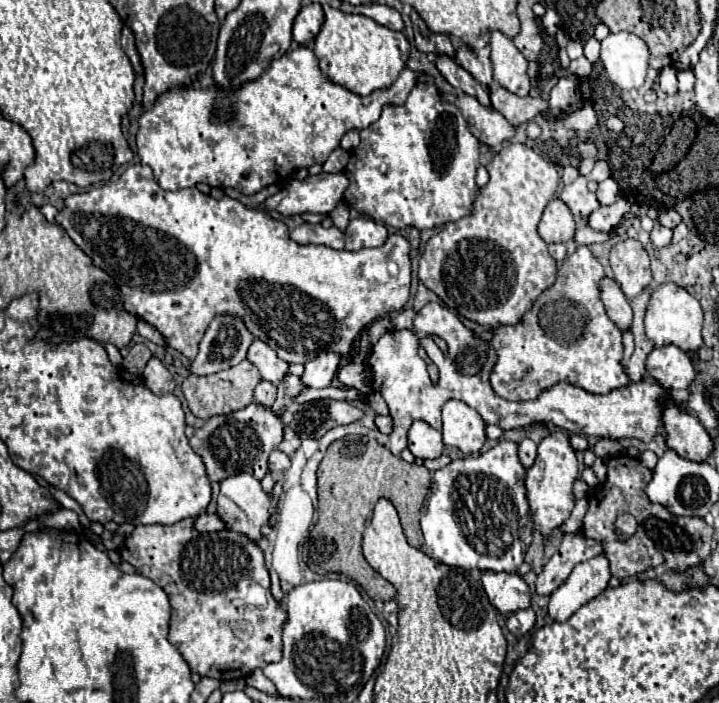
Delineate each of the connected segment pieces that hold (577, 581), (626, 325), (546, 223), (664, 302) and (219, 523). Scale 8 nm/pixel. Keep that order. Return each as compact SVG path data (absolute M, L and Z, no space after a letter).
M598 555L584 563L578 563L564 585L560 585L548 603L548 615L552 621L566 621L570 619L582 605L598 597L610 581L608 559Z
M610 277L602 279L600 287L602 287L602 303L606 307L608 317L616 323L620 331L628 331L632 327L632 307L628 305L628 299L624 297L622 289Z
M552 199L542 215L538 233L546 243L566 243L574 239L576 221L572 211L560 199Z
M660 283L650 295L644 327L648 339L654 341L658 347L676 345L684 351L696 351L702 345L702 307L694 295L690 295L676 283Z
M202 513L202 515L196 519L196 527L198 527L198 531L202 531L202 533L212 533L212 531L222 531L226 525L224 525L224 521L218 517L218 513Z

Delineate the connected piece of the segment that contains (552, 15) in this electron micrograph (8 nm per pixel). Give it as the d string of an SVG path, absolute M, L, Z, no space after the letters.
M547 8L541 17L541 24L544 31L549 35L555 35L560 29L560 18L554 8Z

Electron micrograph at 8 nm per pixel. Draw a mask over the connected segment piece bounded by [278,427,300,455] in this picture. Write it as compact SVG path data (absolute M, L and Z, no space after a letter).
M286 427L286 431L284 431L284 441L280 443L280 451L284 451L286 455L292 455L296 449L300 447L300 439L298 439L298 435L294 435L292 431L290 431L290 427Z

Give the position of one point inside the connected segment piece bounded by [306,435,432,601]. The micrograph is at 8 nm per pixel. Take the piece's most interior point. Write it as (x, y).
(357, 471)

